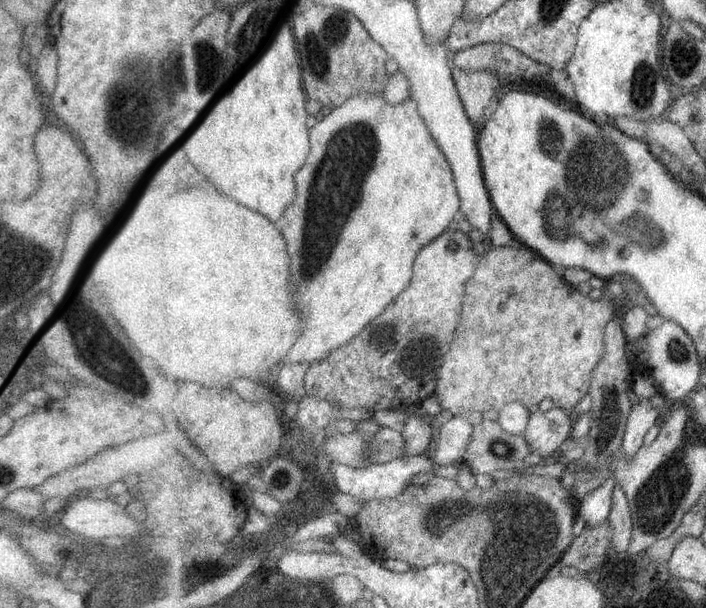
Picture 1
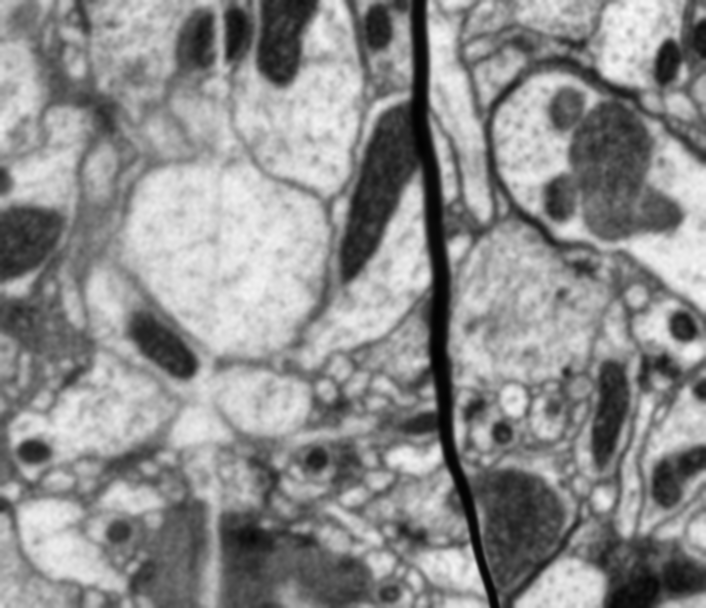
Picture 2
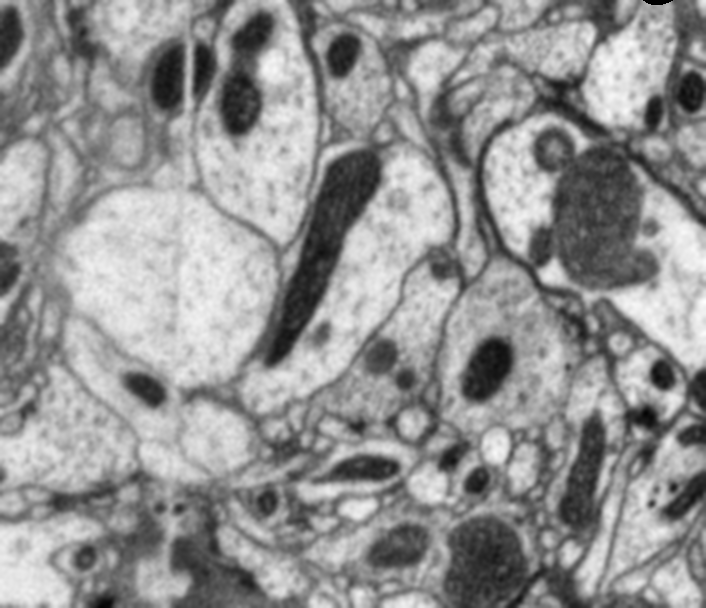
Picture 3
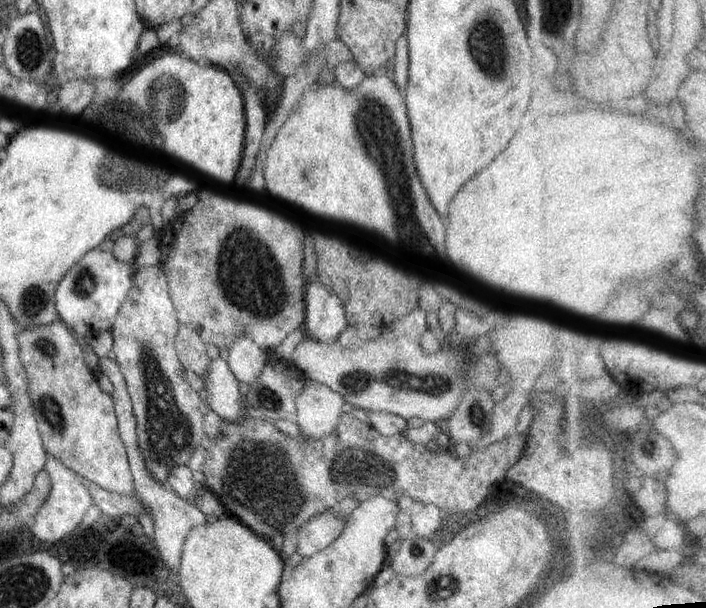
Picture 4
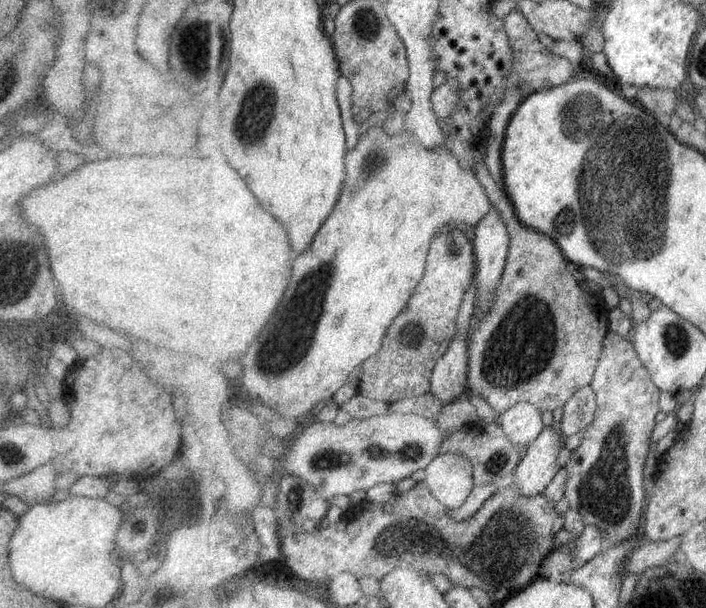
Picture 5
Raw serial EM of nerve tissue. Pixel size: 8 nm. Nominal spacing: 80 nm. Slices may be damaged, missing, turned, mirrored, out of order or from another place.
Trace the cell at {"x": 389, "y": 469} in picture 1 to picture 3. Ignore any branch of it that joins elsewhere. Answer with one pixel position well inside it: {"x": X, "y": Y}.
{"x": 358, "y": 508}

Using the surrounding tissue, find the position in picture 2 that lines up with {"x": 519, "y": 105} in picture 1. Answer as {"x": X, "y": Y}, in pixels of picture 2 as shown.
{"x": 540, "y": 87}

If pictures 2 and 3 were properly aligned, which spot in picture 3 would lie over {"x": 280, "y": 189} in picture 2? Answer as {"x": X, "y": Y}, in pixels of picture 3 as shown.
{"x": 238, "y": 227}

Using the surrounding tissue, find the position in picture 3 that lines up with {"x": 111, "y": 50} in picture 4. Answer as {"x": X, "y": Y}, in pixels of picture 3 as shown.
{"x": 607, "y": 98}

